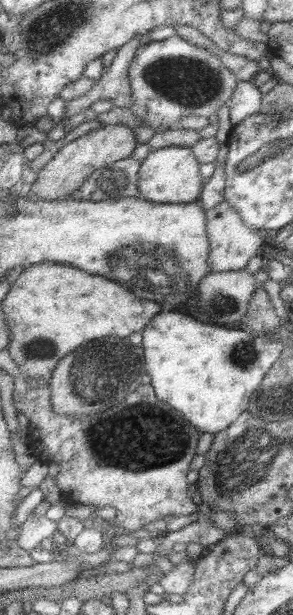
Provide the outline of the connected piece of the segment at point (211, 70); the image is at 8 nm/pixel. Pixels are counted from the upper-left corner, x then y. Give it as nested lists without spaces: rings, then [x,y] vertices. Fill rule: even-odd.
[[[178,34],[143,44],[135,55],[129,74],[134,102],[130,110],[143,121],[143,126],[155,133],[174,128],[183,117],[216,115],[221,106],[229,106],[239,85],[237,74],[229,70],[217,54],[205,46],[195,46]]]

